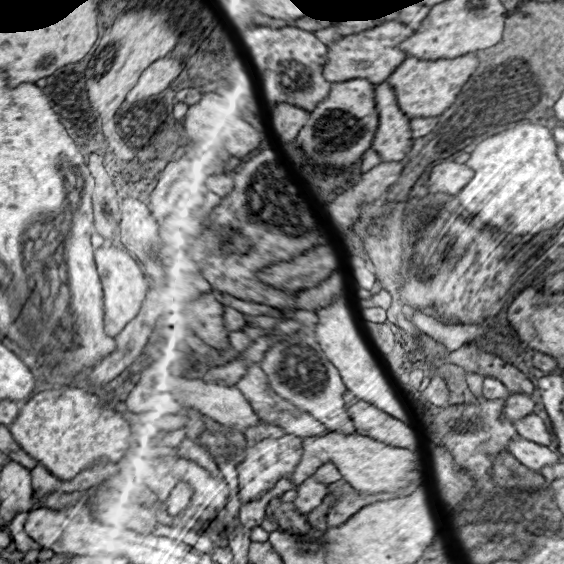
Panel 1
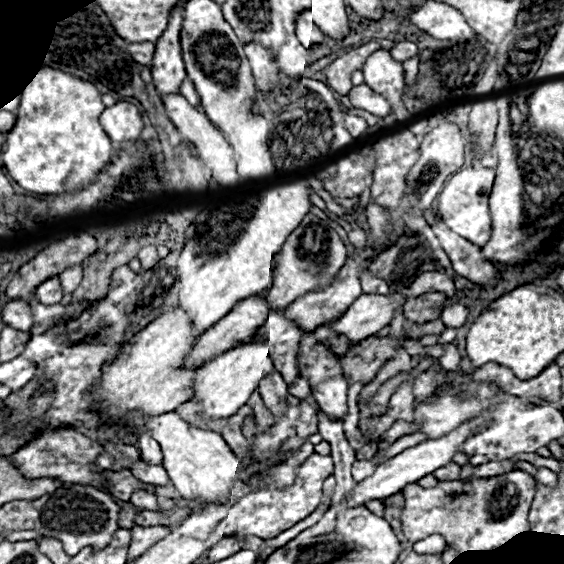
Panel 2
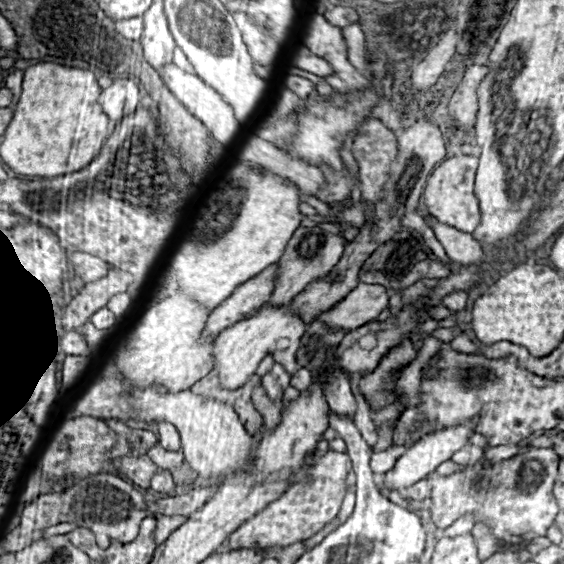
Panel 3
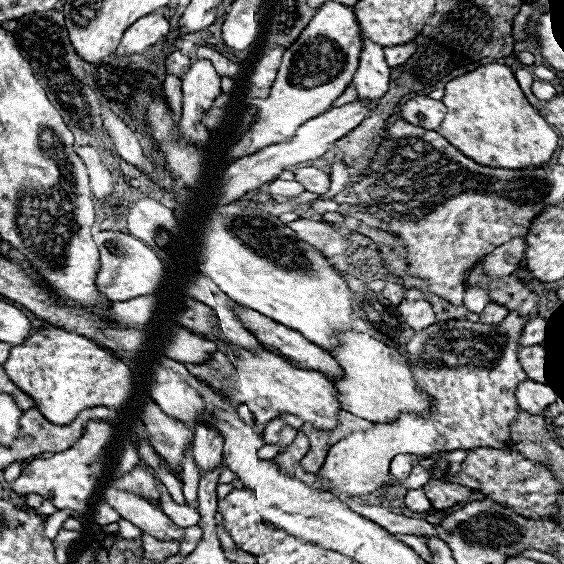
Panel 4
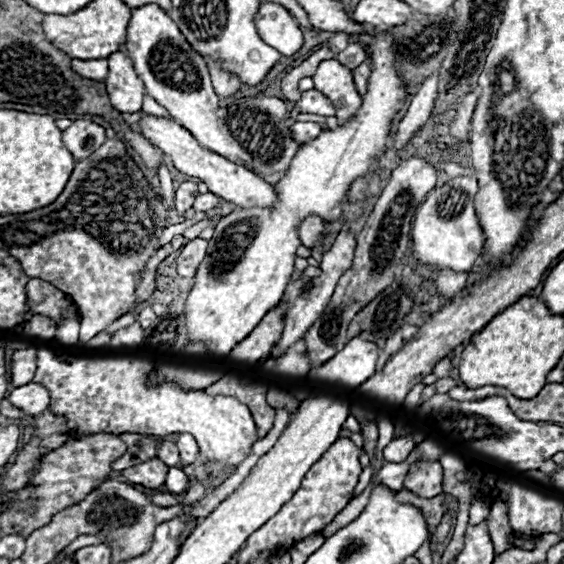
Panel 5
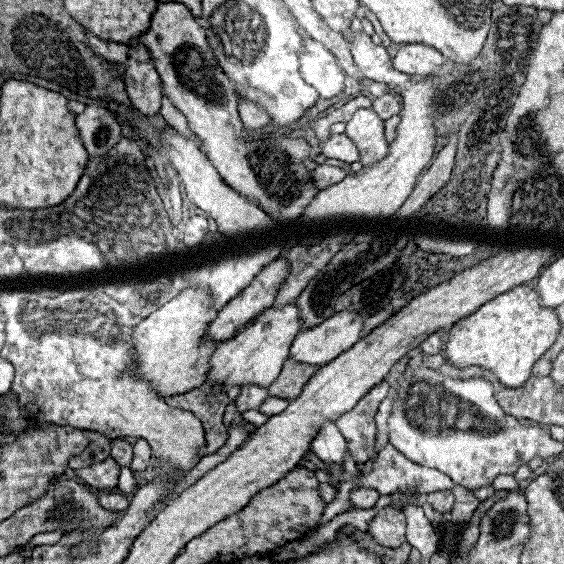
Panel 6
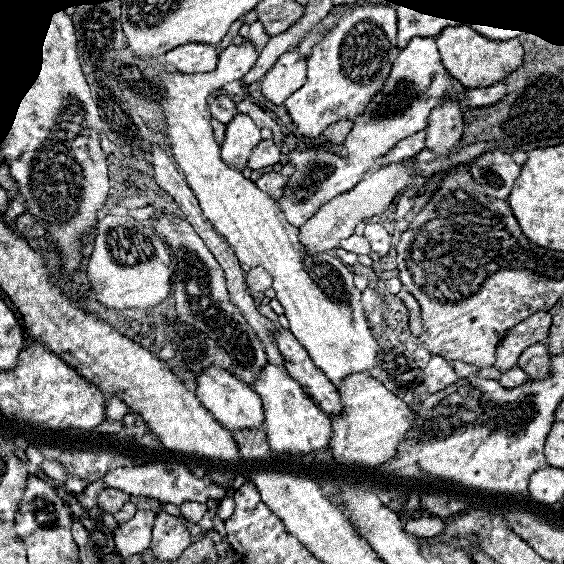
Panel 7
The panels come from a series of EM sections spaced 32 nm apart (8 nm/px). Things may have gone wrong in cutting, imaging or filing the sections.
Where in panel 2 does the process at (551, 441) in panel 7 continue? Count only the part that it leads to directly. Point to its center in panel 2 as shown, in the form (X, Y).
(12, 343)

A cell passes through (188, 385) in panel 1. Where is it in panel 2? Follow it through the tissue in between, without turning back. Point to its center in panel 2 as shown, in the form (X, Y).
(372, 311)

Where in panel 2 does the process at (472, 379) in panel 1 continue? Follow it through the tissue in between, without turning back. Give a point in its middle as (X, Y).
(70, 279)

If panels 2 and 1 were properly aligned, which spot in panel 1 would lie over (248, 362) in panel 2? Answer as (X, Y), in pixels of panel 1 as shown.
(350, 446)

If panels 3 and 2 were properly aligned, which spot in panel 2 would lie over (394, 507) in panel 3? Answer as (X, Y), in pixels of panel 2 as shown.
(367, 514)

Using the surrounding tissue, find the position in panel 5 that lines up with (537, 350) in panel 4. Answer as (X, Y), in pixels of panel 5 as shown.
(20, 354)

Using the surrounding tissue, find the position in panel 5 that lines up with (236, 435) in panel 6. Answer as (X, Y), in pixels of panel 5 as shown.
(281, 413)

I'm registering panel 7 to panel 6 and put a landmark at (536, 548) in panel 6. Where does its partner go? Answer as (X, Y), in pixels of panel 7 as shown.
(11, 536)

